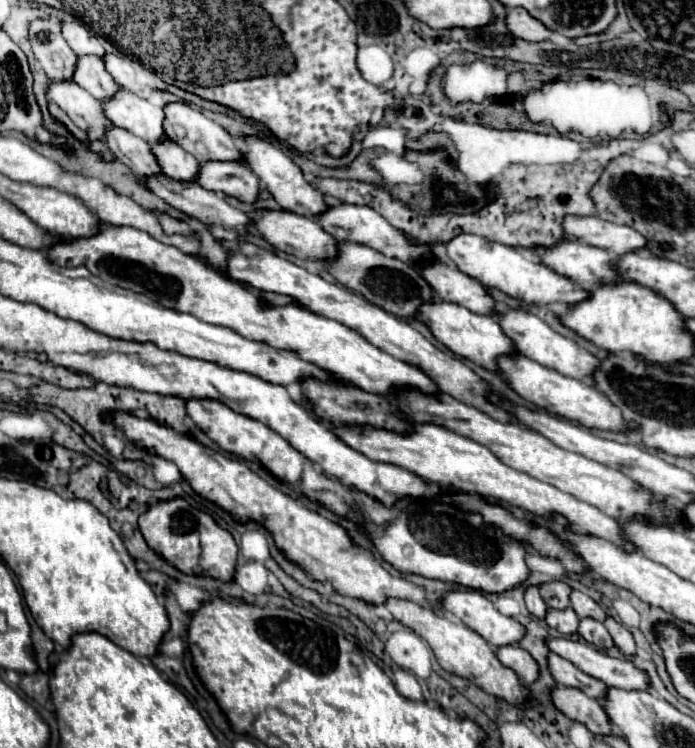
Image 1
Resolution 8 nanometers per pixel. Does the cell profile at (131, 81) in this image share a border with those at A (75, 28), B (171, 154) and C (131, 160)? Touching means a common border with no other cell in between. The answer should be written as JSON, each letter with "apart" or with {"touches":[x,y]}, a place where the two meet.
{"A":{"touches":[110,53]},"B":"apart","C":"apart"}

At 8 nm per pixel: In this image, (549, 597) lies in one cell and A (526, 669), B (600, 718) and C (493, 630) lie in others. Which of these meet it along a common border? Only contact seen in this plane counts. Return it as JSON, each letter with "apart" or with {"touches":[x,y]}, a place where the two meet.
{"A":"apart","B":"apart","C":"apart"}

